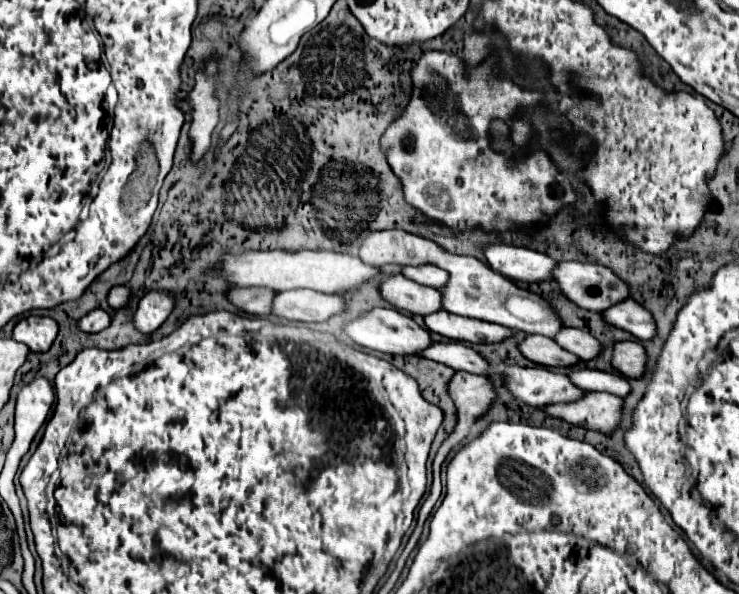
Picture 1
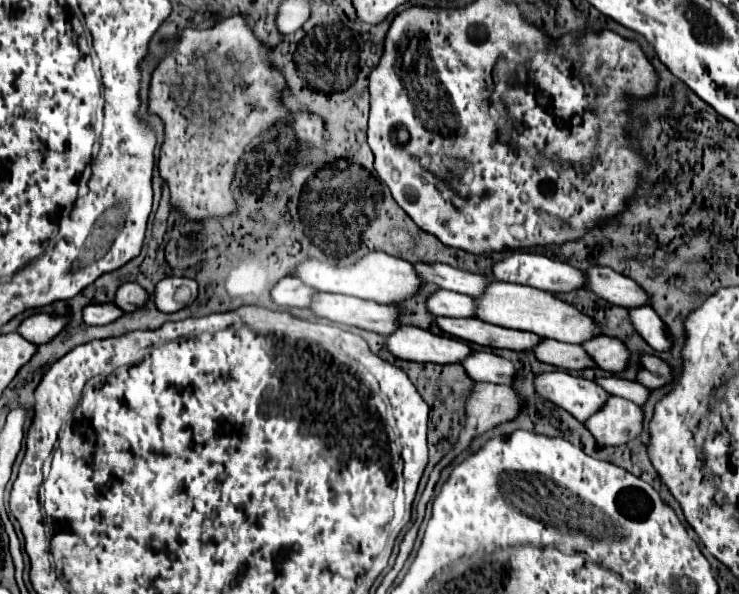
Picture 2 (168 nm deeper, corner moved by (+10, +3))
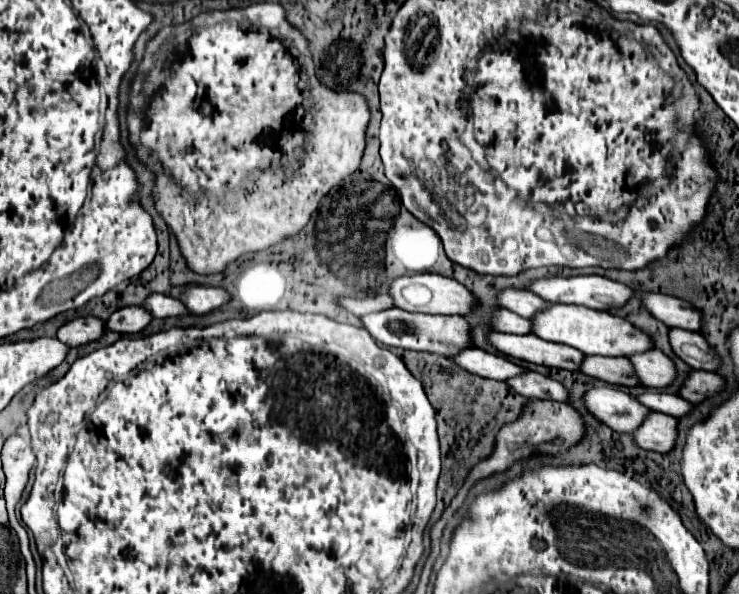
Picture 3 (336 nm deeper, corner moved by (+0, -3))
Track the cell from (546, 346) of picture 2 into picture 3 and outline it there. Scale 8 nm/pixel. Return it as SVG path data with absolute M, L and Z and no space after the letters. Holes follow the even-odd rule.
M598 355L584 357L578 369L584 375L596 377L596 379L612 383L612 385L628 385L628 387L640 385L634 375L634 369L626 357L598 357Z

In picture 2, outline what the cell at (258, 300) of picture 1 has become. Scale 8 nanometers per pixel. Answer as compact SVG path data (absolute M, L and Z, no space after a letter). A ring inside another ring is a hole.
M284 277L272 289L272 299L284 307L304 307L312 301L312 297L316 293L320 293L320 291L302 281L294 281L294 277Z

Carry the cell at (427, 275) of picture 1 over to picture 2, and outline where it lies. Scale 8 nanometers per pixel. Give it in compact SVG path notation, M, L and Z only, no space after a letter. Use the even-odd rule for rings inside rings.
M416 265L416 271L420 277L424 277L426 283L436 283L442 289L458 291L466 295L478 297L482 289L486 289L488 281L492 281L492 275L474 275L468 271L458 271L448 265Z

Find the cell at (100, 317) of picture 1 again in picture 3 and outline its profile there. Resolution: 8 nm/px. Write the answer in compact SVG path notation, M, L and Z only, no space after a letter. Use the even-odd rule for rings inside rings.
M124 307L124 309L114 311L108 317L106 327L110 331L118 331L118 333L138 333L150 321L152 321L152 315L148 315L148 311L144 307Z

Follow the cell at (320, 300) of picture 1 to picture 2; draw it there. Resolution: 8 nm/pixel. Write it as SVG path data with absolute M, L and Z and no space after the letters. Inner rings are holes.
M320 293L310 309L324 319L334 323L374 331L378 335L388 337L400 327L400 307L396 305L382 305L376 301L364 301L348 295L334 295L334 293Z

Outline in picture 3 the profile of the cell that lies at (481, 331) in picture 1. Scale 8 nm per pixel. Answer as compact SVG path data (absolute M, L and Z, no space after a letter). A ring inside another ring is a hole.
M492 331L486 335L486 339L500 353L528 363L536 363L536 365L576 371L580 361L584 359L584 353L580 353L578 349L562 343L544 341L536 335L512 335L512 333Z

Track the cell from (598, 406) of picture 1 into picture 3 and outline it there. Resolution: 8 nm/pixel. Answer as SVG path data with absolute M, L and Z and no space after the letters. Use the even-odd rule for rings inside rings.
M650 411L640 427L634 429L630 435L634 443L642 449L668 453L676 443L676 417Z

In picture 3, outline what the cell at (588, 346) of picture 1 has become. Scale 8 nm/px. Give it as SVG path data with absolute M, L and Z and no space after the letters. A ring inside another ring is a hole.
M658 349L644 351L642 355L628 355L628 359L644 387L666 387L676 375L674 363Z

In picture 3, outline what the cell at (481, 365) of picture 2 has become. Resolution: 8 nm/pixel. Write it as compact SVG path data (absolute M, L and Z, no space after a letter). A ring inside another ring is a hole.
M524 371L516 377L504 381L514 393L528 399L552 399L552 401L568 401L568 391L554 379L544 377L534 371Z

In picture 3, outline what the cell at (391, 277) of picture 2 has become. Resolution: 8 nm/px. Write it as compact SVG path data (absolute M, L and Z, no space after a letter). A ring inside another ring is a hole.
M418 273L410 277L398 277L392 281L388 295L394 301L394 307L412 311L412 313L440 313L440 315L466 315L474 305L472 293L454 279L434 275L434 273Z

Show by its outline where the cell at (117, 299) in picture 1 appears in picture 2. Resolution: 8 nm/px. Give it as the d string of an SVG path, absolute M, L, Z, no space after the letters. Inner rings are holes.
M124 283L124 285L118 289L114 303L116 303L122 311L130 313L130 311L136 311L136 309L144 307L148 299L150 299L148 291L142 289L138 283Z

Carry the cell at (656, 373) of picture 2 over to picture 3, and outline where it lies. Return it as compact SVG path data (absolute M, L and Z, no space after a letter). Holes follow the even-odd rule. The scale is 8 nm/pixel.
M690 371L684 385L680 387L678 395L688 399L690 403L704 401L706 397L718 393L722 389L722 379L710 371Z

